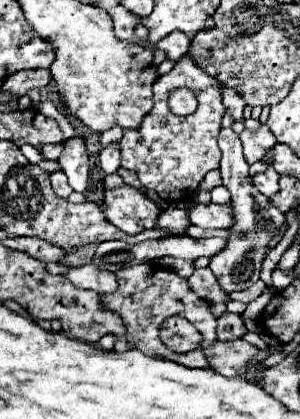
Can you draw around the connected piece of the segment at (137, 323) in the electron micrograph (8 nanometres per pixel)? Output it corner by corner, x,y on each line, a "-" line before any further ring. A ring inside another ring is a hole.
137,265
137,267
123,267
121,271
115,273
117,275
117,291
113,293
105,293
101,295
101,305
107,311
117,313
123,319
123,325
127,329
127,339
117,339
115,341
115,351
123,353
129,349
139,349
145,355
157,355
157,357
165,357
171,361
177,361
185,367
209,367
203,347
209,347
217,337
215,337
215,317
209,311
209,303
205,299
201,299
197,293
193,293
187,285
187,279
179,277
175,271
159,267
159,265
-
167,317
183,317
187,321
191,321
199,333
203,335
203,341
199,345
199,351
189,351
189,353
173,353
171,349
167,349
161,343
159,337
159,329
163,325
163,321

